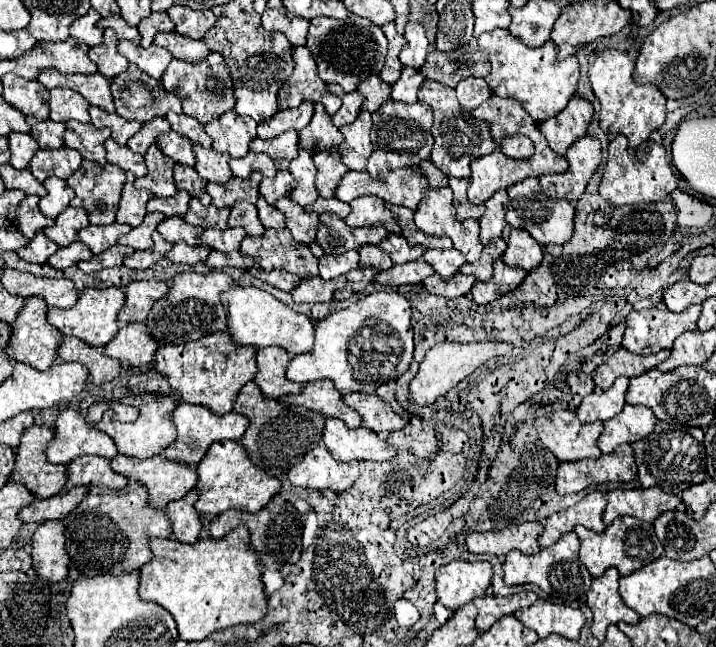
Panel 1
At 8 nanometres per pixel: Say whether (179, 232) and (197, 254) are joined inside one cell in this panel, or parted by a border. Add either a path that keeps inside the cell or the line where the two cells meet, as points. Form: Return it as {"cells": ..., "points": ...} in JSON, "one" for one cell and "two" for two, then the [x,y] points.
{"cells":"two","points":[[173,245],[176,245],[178,242],[185,242],[186,244],[189,244],[193,247],[198,245]]}

